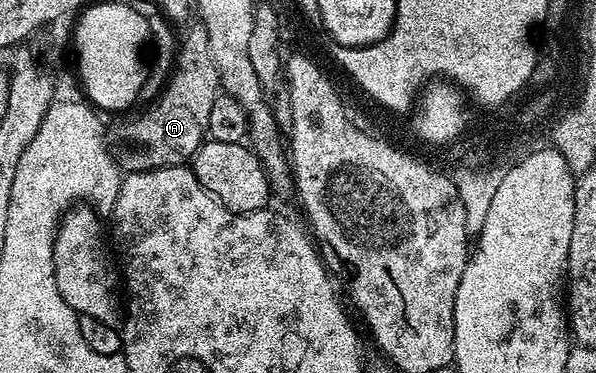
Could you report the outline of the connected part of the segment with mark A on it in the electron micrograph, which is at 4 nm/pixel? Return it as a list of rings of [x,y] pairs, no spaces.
[[[192,22],[187,29],[181,35],[181,46],[173,63],[175,72],[167,88],[160,93],[159,100],[144,111],[136,110],[116,118],[119,120],[112,127],[110,124],[106,132],[111,155],[124,172],[152,171],[190,164],[197,149],[208,138],[209,113],[212,112],[213,101],[221,93],[219,74],[209,49],[209,33],[205,33],[202,23]]]

